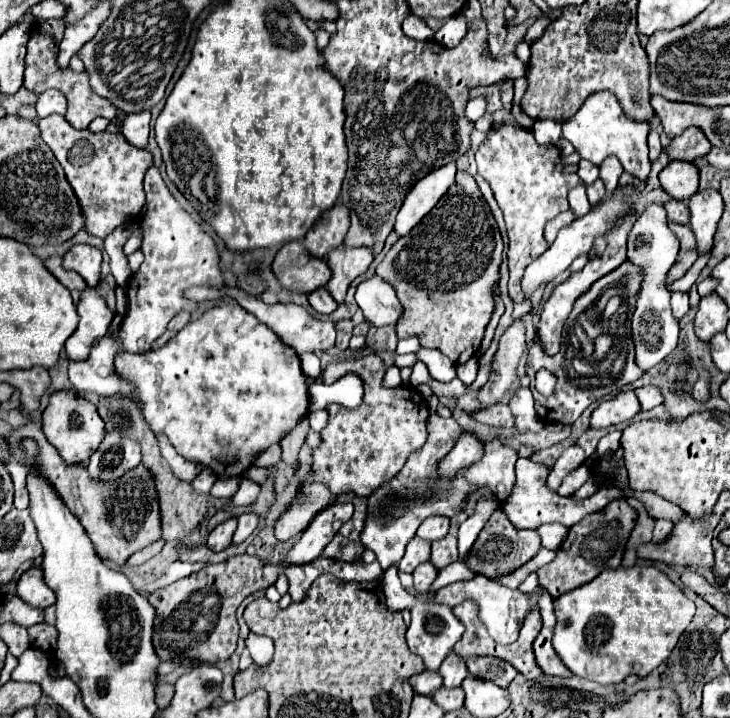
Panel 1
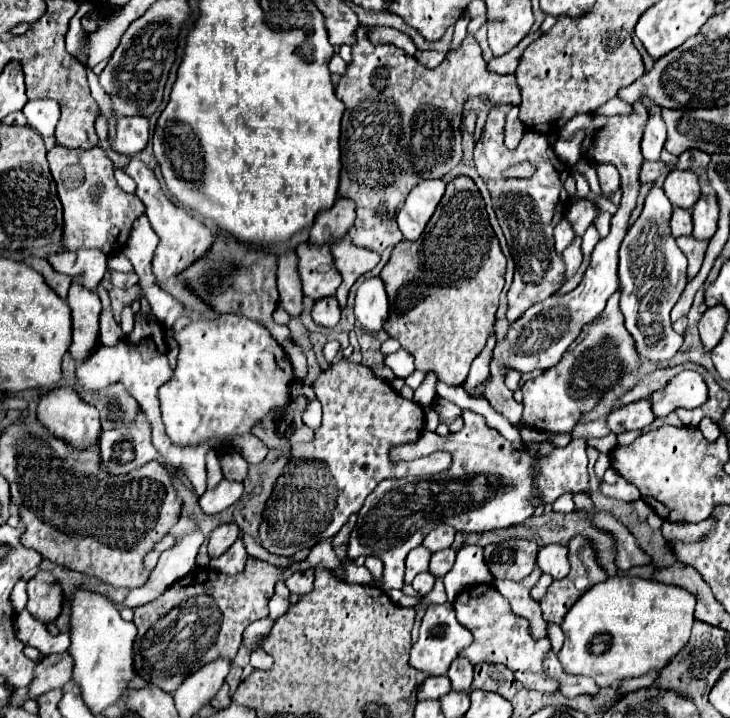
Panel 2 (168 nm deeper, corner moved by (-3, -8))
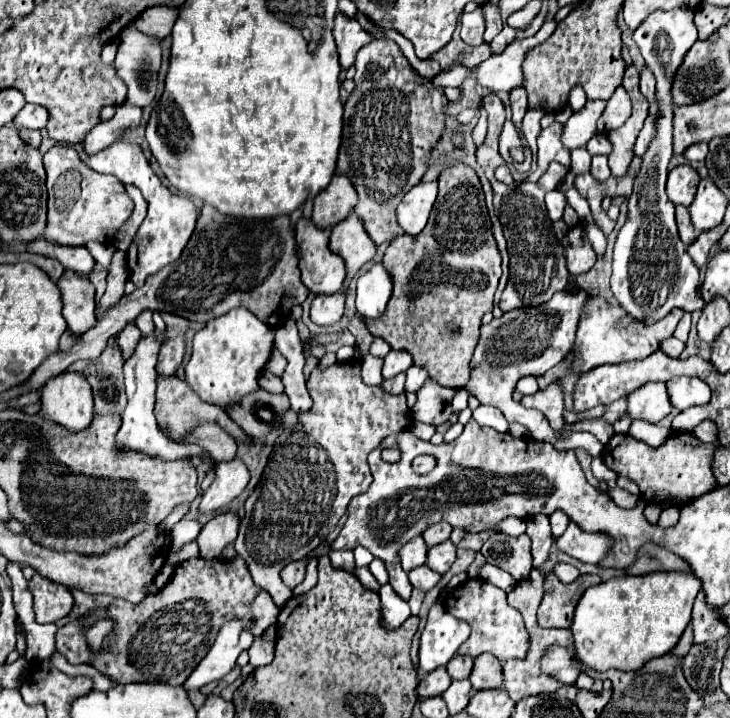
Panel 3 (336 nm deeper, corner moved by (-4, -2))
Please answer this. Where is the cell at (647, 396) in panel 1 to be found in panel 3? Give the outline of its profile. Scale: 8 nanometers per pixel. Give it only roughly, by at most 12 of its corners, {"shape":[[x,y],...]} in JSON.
{"shape":[[701,378],[667,382],[673,408],[707,404],[711,388]]}

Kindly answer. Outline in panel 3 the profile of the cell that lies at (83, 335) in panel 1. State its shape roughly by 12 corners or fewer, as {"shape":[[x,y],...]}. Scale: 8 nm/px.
{"shape":[[67,270],[57,282],[63,316],[81,338],[97,324],[95,288]]}

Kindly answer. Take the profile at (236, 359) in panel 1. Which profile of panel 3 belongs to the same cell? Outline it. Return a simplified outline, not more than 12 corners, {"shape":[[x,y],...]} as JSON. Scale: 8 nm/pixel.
{"shape":[[233,308],[193,336],[187,386],[229,408],[259,390],[275,328]]}

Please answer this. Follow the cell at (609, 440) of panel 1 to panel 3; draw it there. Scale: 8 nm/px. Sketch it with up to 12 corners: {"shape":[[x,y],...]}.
{"shape":[[635,420],[629,436],[659,446],[671,434],[661,428],[643,420]]}

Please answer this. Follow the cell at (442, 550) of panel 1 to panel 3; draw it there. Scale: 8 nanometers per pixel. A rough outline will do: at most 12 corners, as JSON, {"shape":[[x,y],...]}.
{"shape":[[437,544],[427,552],[427,566],[445,574],[455,562],[455,544]]}

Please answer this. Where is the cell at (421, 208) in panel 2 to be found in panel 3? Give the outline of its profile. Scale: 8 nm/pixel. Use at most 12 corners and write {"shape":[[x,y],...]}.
{"shape":[[419,182],[403,196],[397,220],[405,234],[425,228],[437,182]]}

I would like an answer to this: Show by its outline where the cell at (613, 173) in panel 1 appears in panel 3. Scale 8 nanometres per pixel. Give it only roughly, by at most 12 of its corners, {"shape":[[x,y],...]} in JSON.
{"shape":[[593,156],[591,176],[599,182],[611,176],[605,156]]}

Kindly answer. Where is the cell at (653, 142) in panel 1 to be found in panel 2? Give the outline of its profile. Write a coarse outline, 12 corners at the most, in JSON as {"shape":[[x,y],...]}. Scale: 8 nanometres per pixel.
{"shape":[[650,106],[642,136],[644,160],[658,160],[666,142],[660,106]]}

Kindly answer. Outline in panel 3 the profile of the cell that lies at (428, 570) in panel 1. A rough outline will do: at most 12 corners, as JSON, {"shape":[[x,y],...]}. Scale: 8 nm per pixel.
{"shape":[[429,566],[409,572],[413,588],[423,592],[439,582],[437,572]]}

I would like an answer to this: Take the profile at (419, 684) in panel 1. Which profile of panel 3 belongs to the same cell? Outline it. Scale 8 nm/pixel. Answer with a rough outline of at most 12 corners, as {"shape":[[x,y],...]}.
{"shape":[[447,668],[429,672],[417,686],[421,698],[441,696],[451,684]]}

